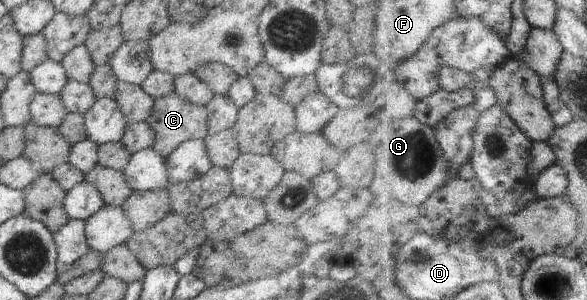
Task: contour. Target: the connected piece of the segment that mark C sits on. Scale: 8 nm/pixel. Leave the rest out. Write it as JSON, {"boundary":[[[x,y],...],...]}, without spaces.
{"boundary":[[[176,92],[156,98],[145,123],[156,135],[153,149],[166,159],[184,141],[209,135],[207,107],[188,103]]]}

